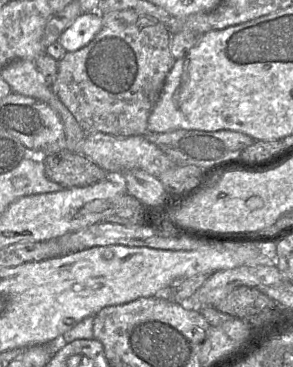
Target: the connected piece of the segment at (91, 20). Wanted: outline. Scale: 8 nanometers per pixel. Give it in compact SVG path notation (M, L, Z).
M82 13L59 37L58 43L67 51L74 52L86 46L101 30L99 13Z

